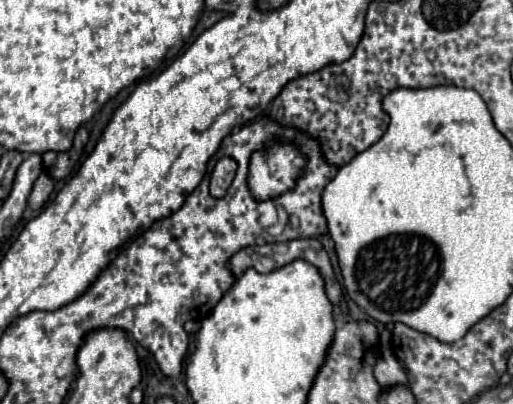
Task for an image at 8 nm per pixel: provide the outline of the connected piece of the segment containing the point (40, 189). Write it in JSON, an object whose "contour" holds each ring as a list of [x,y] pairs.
{"contour":[[[42,173],[42,175],[36,179],[34,187],[32,187],[32,193],[30,193],[30,197],[28,197],[28,205],[30,205],[32,209],[42,207],[42,205],[50,199],[52,189],[54,189],[52,179],[50,179],[46,173]]]}

